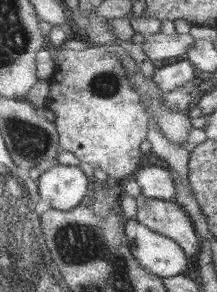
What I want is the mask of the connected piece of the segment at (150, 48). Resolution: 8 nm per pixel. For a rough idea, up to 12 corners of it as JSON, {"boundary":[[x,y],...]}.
{"boundary":[[155,33],[145,38],[144,54],[155,64],[187,55],[190,33]]}

